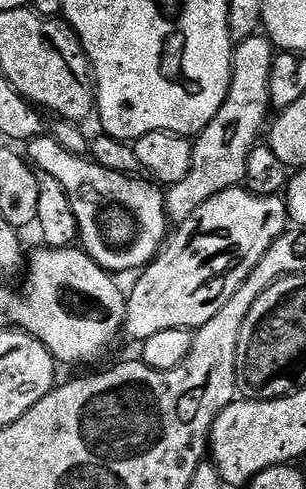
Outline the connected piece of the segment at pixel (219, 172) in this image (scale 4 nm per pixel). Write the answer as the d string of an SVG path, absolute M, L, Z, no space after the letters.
M266 35L250 37L234 46L231 55L231 82L225 95L225 103L221 103L221 111L217 111L217 115L213 115L213 119L209 119L206 127L194 138L193 167L189 167L189 175L185 175L181 183L172 185L166 190L167 216L172 222L178 223L189 219L189 215L193 215L193 211L197 211L201 203L213 199L213 195L242 186L246 182L249 155L255 150L255 146L260 144L259 132L262 129L264 132L269 121L267 113L272 112L269 99L269 71L273 67L276 52L276 46L272 45L270 37Z

